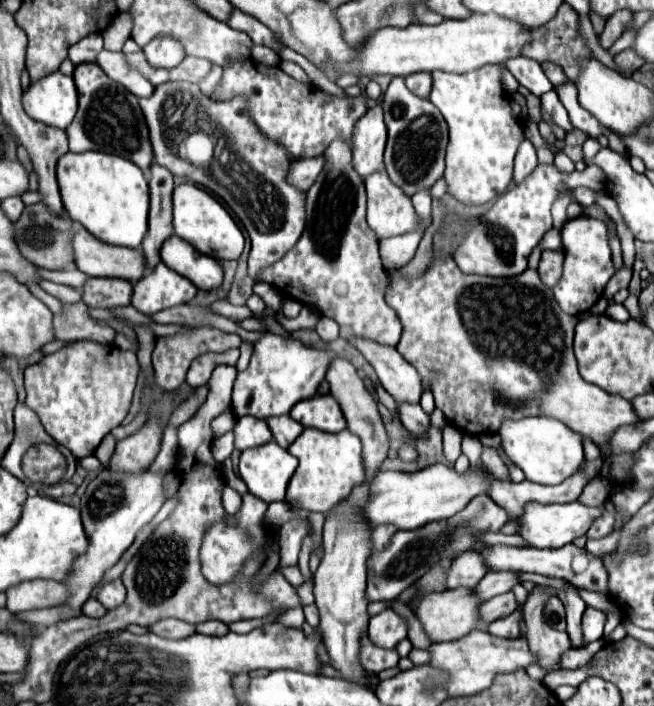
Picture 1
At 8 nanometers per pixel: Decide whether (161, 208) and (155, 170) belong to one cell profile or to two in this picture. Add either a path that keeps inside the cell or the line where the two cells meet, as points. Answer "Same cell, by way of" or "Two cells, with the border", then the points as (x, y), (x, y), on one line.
Same cell, by way of (159, 208), (154, 195)

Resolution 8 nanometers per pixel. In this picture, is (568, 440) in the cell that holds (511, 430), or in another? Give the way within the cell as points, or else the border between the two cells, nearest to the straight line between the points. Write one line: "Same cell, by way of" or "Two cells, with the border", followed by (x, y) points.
Same cell, by way of (539, 436)

